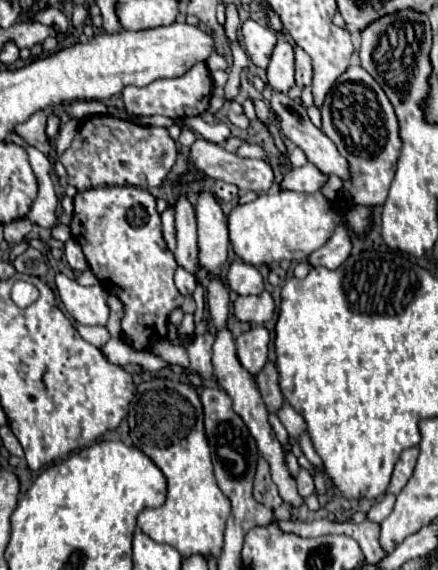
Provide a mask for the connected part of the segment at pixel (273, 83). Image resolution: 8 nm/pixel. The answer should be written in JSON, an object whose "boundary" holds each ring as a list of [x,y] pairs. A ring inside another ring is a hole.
{"boundary":[[[280,38],[274,46],[268,66],[268,86],[276,92],[286,92],[294,86],[294,44],[288,38]]]}

